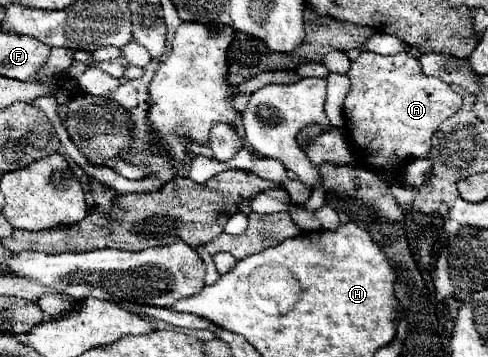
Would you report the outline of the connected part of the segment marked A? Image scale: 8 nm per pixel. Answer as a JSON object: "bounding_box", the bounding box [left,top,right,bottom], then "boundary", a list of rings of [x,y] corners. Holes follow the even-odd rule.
{"bounding_box":[344,52,462,182],"boundary":[[[362,52],[350,70],[350,92],[344,100],[344,130],[346,138],[362,160],[376,174],[384,174],[386,182],[398,182],[404,164],[412,158],[426,158],[430,152],[430,140],[438,126],[450,118],[462,104],[462,96],[446,82],[434,76],[426,76],[420,64],[410,54],[380,56],[374,52]],[[396,158],[392,168],[384,168],[384,162]]]}

